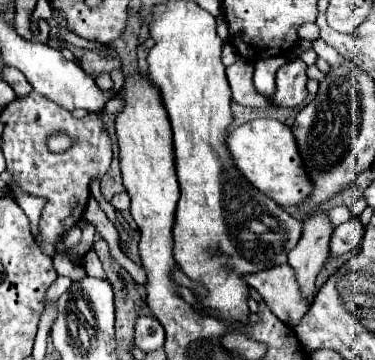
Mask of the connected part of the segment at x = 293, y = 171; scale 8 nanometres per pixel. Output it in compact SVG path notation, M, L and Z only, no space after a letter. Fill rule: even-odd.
M255 119L229 133L227 147L235 159L235 167L253 183L259 191L275 199L281 207L291 207L303 203L313 193L313 181L309 179L305 165L301 161L295 135L291 127L275 119Z

